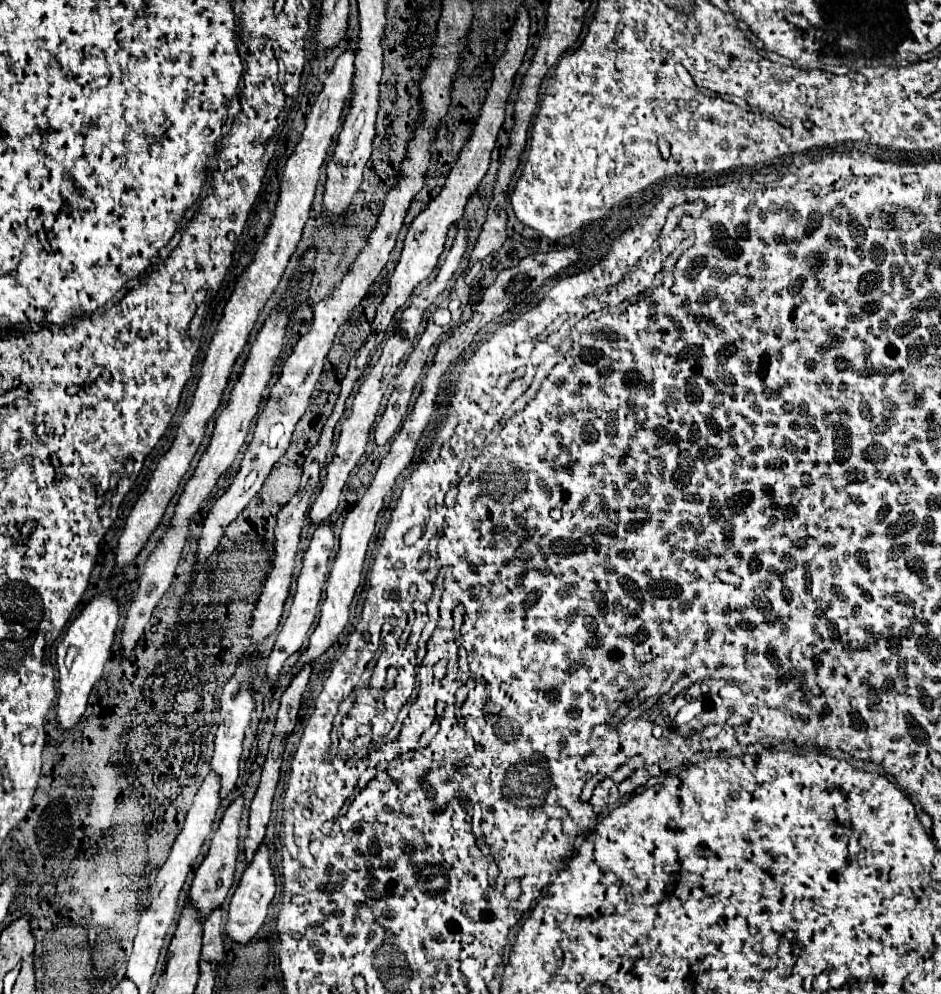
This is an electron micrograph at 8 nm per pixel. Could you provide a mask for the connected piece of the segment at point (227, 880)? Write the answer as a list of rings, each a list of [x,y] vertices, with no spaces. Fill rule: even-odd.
[[[241,794],[227,806],[227,810],[219,822],[219,828],[217,828],[215,836],[211,838],[209,852],[207,852],[205,860],[199,864],[199,868],[195,870],[195,878],[193,878],[193,884],[189,890],[189,898],[195,906],[199,906],[203,920],[209,916],[209,912],[215,906],[221,906],[225,902],[225,896],[233,884],[235,862],[237,862],[237,854],[239,854],[237,842],[239,842],[239,822],[241,822],[241,814],[243,814],[243,802],[245,802],[245,798]]]

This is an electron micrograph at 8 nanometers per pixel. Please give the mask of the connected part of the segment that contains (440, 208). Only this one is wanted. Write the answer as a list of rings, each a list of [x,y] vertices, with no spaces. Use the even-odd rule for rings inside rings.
[[[519,8],[517,10],[517,20],[513,24],[513,30],[511,30],[511,38],[507,42],[507,50],[503,54],[503,58],[499,58],[499,62],[495,64],[495,74],[493,74],[493,84],[489,88],[489,94],[483,102],[483,108],[481,108],[481,116],[479,116],[479,122],[475,124],[473,128],[473,134],[471,134],[471,140],[463,146],[457,162],[453,164],[447,180],[445,180],[445,186],[443,190],[429,202],[429,206],[413,220],[409,232],[407,232],[407,238],[405,238],[405,246],[403,246],[403,252],[401,252],[401,258],[399,258],[399,264],[395,266],[395,272],[389,280],[389,290],[387,294],[383,296],[383,302],[379,304],[377,308],[375,319],[372,323],[373,334],[376,335],[376,342],[380,343],[384,336],[386,329],[393,320],[397,308],[401,308],[407,298],[411,296],[411,292],[425,280],[429,278],[429,274],[435,270],[437,266],[437,260],[443,252],[443,246],[445,246],[445,240],[447,240],[447,232],[449,232],[449,226],[455,224],[461,216],[463,216],[463,210],[465,210],[465,204],[467,200],[471,198],[471,194],[477,190],[479,182],[483,180],[487,168],[489,168],[489,158],[491,158],[491,150],[495,148],[495,142],[497,142],[497,132],[503,124],[503,118],[505,118],[505,104],[507,104],[507,98],[511,94],[511,88],[513,88],[513,78],[523,62],[523,54],[527,50],[527,36],[529,36],[529,12],[525,8]]]

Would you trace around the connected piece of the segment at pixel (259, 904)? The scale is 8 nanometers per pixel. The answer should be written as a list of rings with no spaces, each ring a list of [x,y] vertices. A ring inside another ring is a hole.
[[[265,842],[259,844],[259,850],[255,850],[253,860],[247,864],[239,886],[231,898],[229,904],[229,922],[227,922],[227,936],[235,942],[249,942],[253,940],[253,936],[257,934],[257,930],[261,928],[265,916],[267,916],[267,908],[275,896],[275,876],[273,876],[273,868],[269,862],[271,854]]]

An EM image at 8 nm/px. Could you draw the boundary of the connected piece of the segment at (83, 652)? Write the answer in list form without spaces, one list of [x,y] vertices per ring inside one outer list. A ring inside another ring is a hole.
[[[107,588],[99,592],[89,604],[83,606],[79,616],[73,620],[73,624],[67,628],[65,638],[57,646],[57,666],[59,666],[59,700],[57,700],[57,722],[61,728],[73,728],[79,718],[83,716],[87,708],[87,698],[95,686],[95,682],[103,676],[103,668],[107,660],[111,658],[111,646],[115,640],[117,624],[119,624],[119,602],[117,602],[117,590]],[[67,646],[77,646],[79,656],[75,662],[67,668],[63,664]]]

